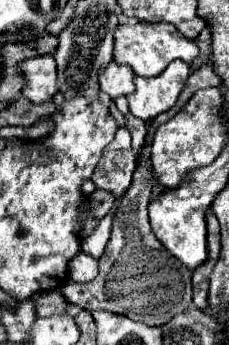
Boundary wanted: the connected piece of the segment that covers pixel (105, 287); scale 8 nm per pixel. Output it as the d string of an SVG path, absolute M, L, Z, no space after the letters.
M153 128L147 134L147 146L141 152L139 164L133 174L133 182L125 192L115 218L111 238L105 246L103 256L99 258L99 274L85 284L65 282L61 292L63 296L87 310L109 310L115 314L123 314L131 320L149 324L149 326L163 326L175 314L185 312L191 306L191 272L173 258L161 242L157 242L149 218L147 218L147 204L151 196L151 186L147 178L151 174L149 162L149 140L153 136Z

